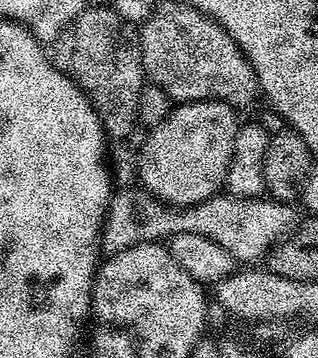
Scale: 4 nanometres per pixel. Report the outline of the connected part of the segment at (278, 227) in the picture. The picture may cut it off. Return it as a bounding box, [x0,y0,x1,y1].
[100,186,298,262]

